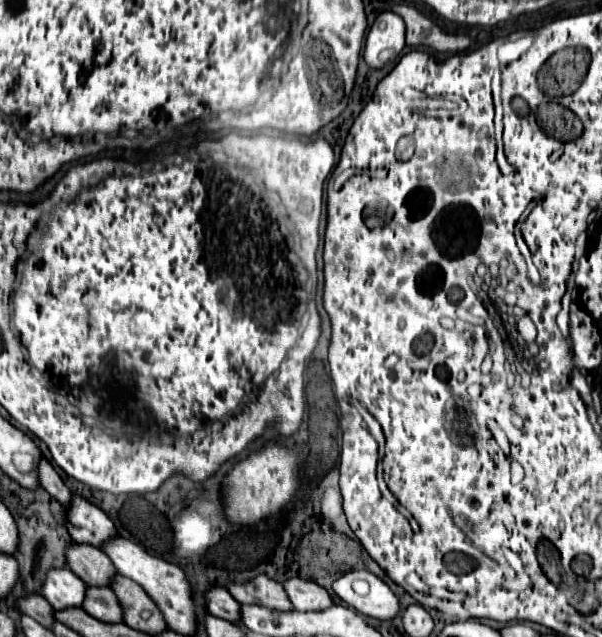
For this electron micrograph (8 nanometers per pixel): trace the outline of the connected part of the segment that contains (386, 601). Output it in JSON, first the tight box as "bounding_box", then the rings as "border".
{"bounding_box":[333,570,399,620],"border":[[[353,570],[341,576],[335,580],[333,590],[341,600],[365,616],[393,620],[399,614],[399,598],[369,570]]]}

